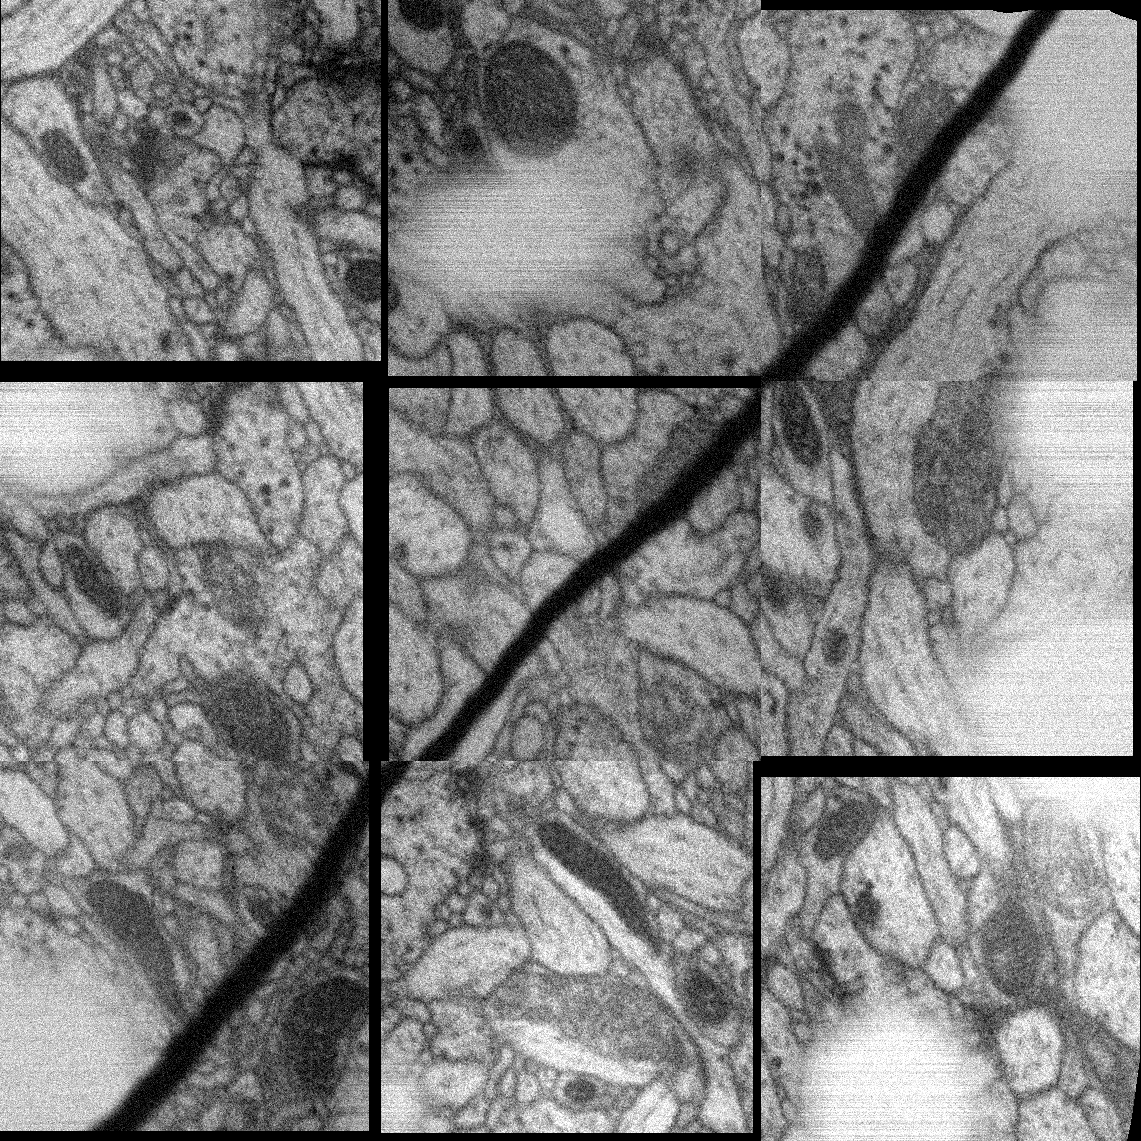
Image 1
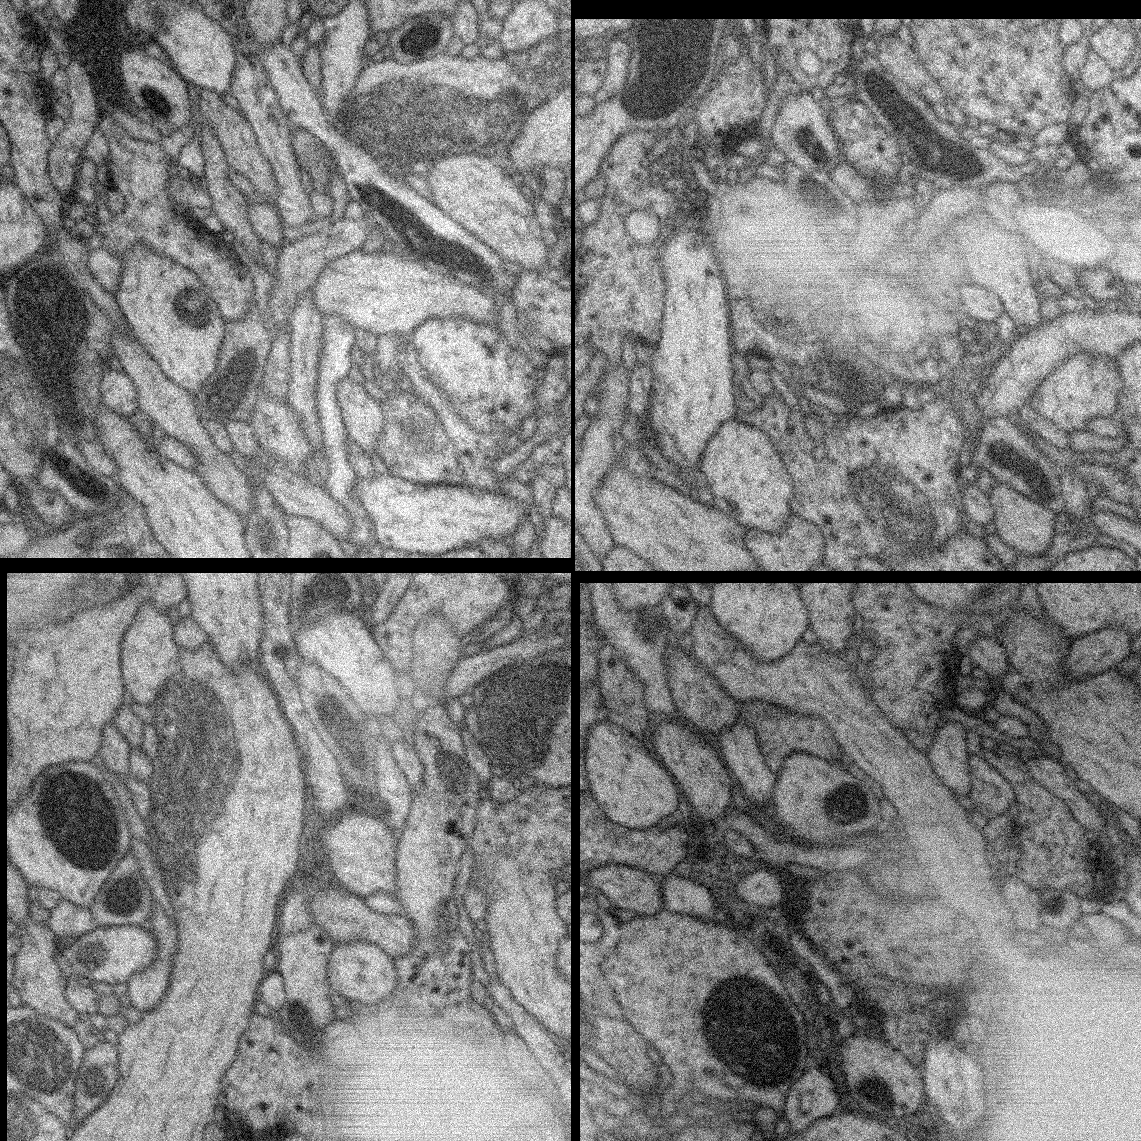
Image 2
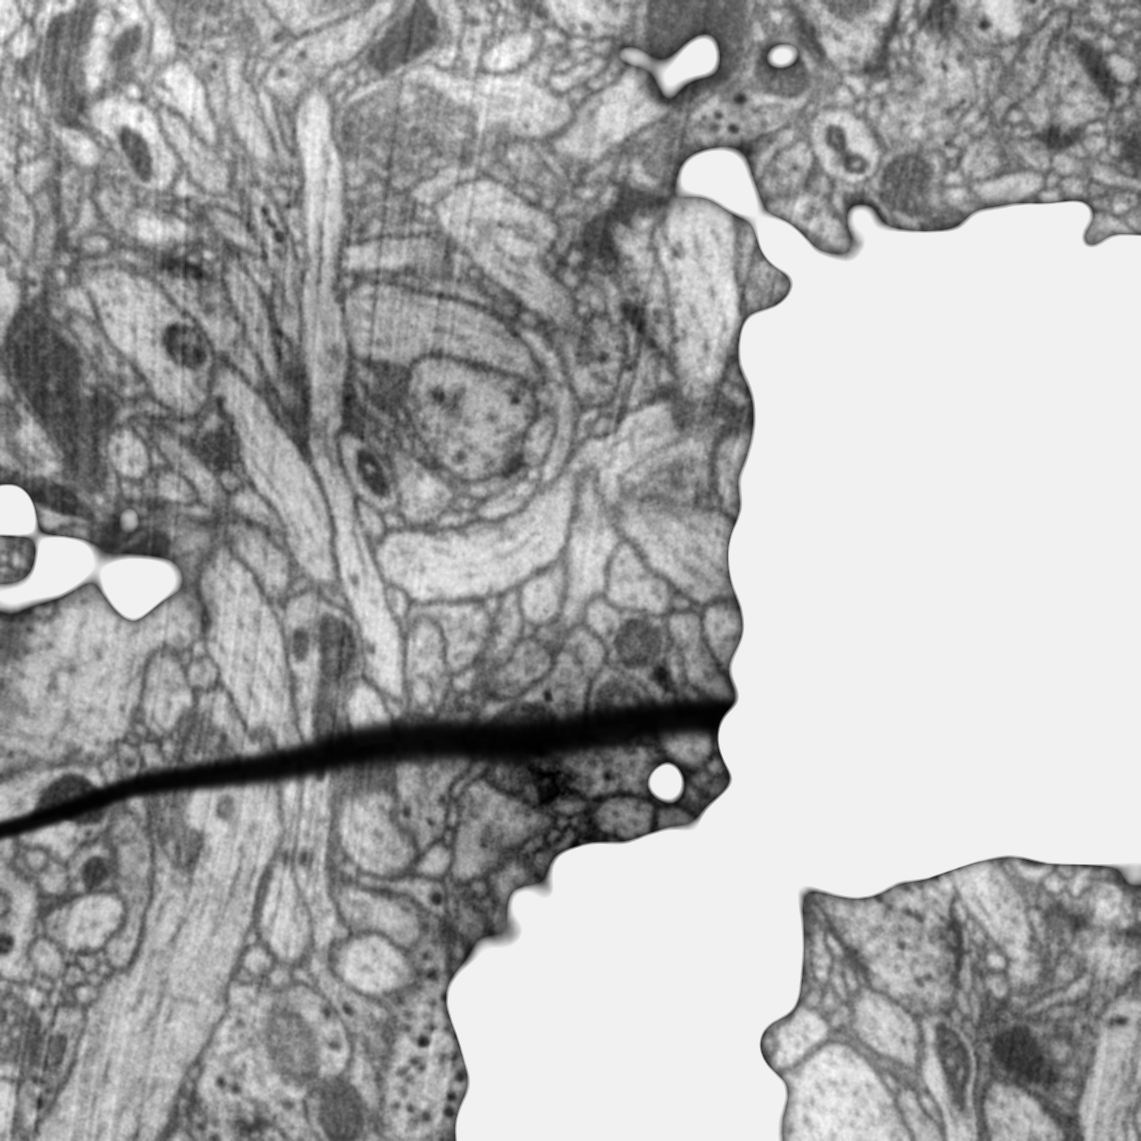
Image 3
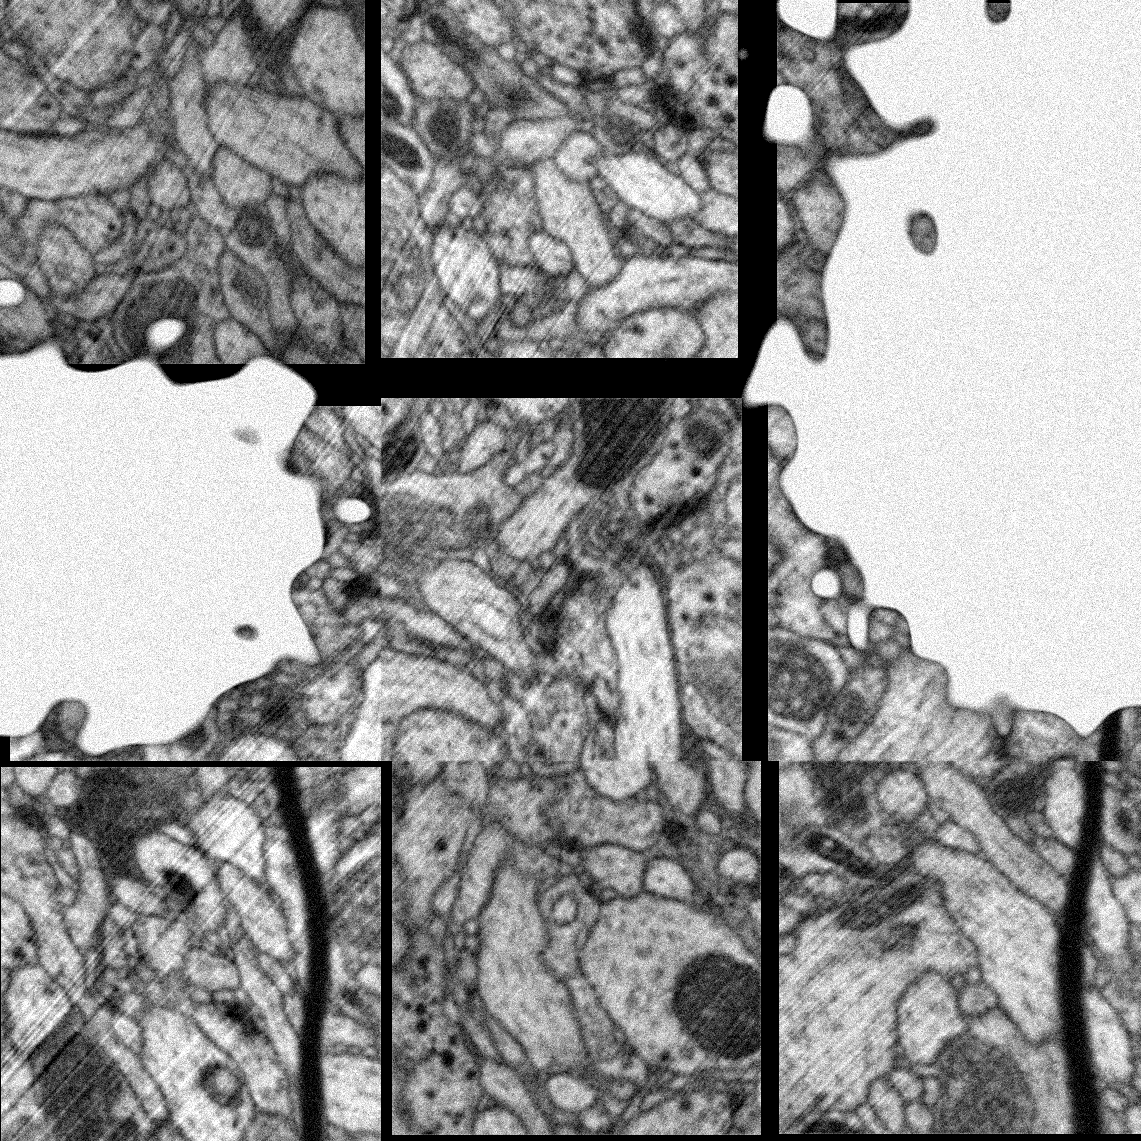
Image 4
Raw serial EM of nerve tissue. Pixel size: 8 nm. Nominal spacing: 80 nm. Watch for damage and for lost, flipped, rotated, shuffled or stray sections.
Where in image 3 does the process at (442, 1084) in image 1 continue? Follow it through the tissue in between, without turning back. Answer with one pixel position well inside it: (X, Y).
(509, 56)

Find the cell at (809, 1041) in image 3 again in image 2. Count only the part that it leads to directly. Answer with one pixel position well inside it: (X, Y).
(813, 1096)

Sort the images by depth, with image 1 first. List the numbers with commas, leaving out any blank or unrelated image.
1, 2, 4, 3

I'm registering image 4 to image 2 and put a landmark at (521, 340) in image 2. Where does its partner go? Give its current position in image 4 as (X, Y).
(503, 732)

